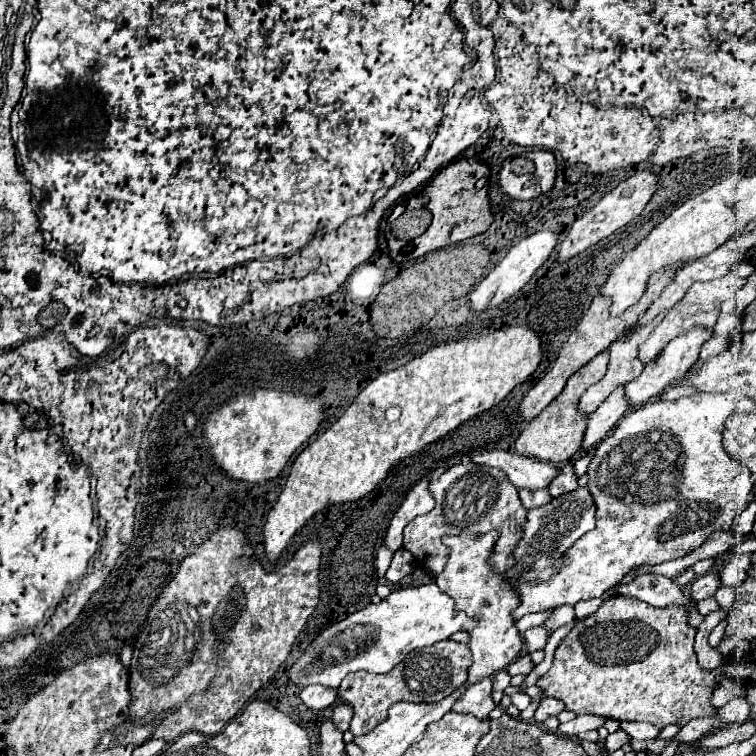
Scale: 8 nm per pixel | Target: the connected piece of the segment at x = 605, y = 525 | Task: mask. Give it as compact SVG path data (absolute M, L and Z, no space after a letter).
M693 393L689 397L681 397L677 401L655 401L655 403L647 403L643 407L637 407L633 409L631 413L627 413L615 427L615 431L605 437L593 459L591 459L591 469L587 469L587 477L589 477L589 491L597 503L597 527L595 531L589 531L587 535L583 535L575 547L571 547L571 551L567 553L567 559L563 559L563 563L559 563L559 573L553 575L549 581L543 581L541 585L533 585L533 583L519 583L519 595L521 595L521 605L513 611L515 619L521 619L523 615L527 613L537 613L537 611L547 611L547 609L553 609L553 607L559 607L559 605L575 605L577 601L581 599L593 599L593 597L601 597L607 589L615 587L621 583L621 579L631 573L633 569L637 567L653 567L653 565L659 565L663 561L671 561L671 559L677 559L677 557L683 557L687 555L689 551L695 551L697 547L701 547L707 537L715 531L721 531L723 527L731 527L733 519L747 507L749 503L749 493L753 489L753 483L751 483L751 473L747 471L747 467L743 467L741 463L735 463L735 459L731 459L723 447L723 423L725 419L733 413L733 411L743 411L743 413L749 413L753 411L753 405L751 401L747 401L745 395L739 395L739 393L721 393L721 395L715 395L715 393Z

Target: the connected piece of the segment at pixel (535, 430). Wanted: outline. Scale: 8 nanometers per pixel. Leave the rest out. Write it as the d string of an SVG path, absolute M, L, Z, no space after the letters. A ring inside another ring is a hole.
M605 349L603 353L600 353L591 361L591 365L585 365L579 373L569 377L569 381L567 381L565 389L559 393L559 397L555 401L551 401L549 407L545 407L529 423L529 427L517 437L515 451L519 455L535 457L535 459L541 459L541 461L551 461L551 463L561 463L561 461L569 461L581 449L583 433L587 429L587 413L579 411L579 399L587 391L587 387L591 387L593 383L597 383L597 381L601 381L605 377L609 358L609 351Z

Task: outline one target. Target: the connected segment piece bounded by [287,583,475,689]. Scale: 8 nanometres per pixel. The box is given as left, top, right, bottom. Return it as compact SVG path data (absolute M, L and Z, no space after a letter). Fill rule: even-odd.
M435 583L393 589L391 595L385 597L379 605L369 605L323 629L291 665L287 677L297 687L323 685L327 689L337 689L339 683L353 671L365 669L375 673L389 673L413 649L445 641L453 633L469 631L471 627L475 627L475 619L469 619L467 615L453 615L451 599L443 595Z

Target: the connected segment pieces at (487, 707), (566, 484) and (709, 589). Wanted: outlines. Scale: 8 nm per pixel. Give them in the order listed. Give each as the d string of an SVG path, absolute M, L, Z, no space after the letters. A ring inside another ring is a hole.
M485 677L479 683L467 685L457 703L453 705L457 713L473 715L477 719L489 717L489 713L495 709L495 703L491 699L491 677Z
M567 463L565 467L561 467L559 475L551 481L549 493L551 493L551 497L559 497L559 495L563 495L563 493L573 491L575 487L577 487L577 475L575 475L573 465Z
M709 571L691 583L691 599L701 601L707 597L713 597L717 589L719 589L719 577L715 571Z

